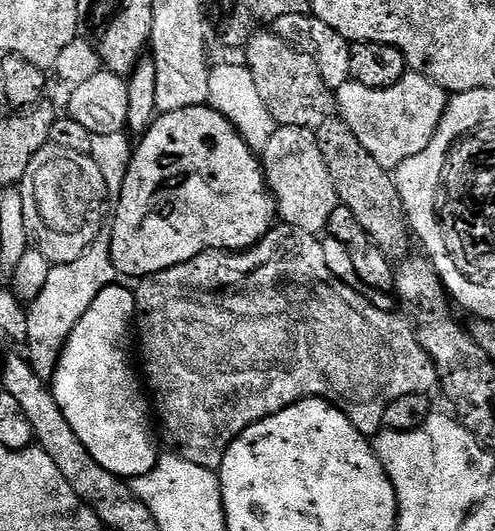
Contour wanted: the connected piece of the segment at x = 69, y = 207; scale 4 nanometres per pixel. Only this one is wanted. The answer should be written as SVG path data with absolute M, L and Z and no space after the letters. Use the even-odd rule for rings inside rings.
M45 144L36 158L28 162L20 191L29 239L51 265L76 262L103 231L102 211L106 208L108 193L104 174L100 174L100 166L96 166L94 157L88 152Z

